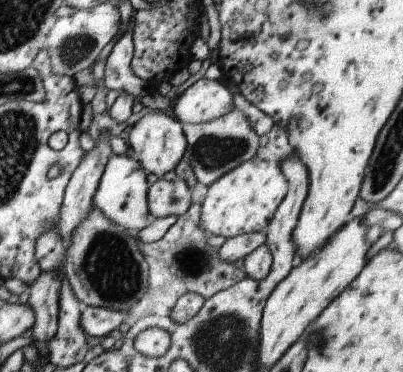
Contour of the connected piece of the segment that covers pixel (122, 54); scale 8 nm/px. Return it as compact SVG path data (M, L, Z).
M133 16L127 22L127 30L117 39L106 57L102 82L106 90L122 90L133 97L141 97L150 90L146 82L137 78L130 68L132 57L131 30L133 30Z

